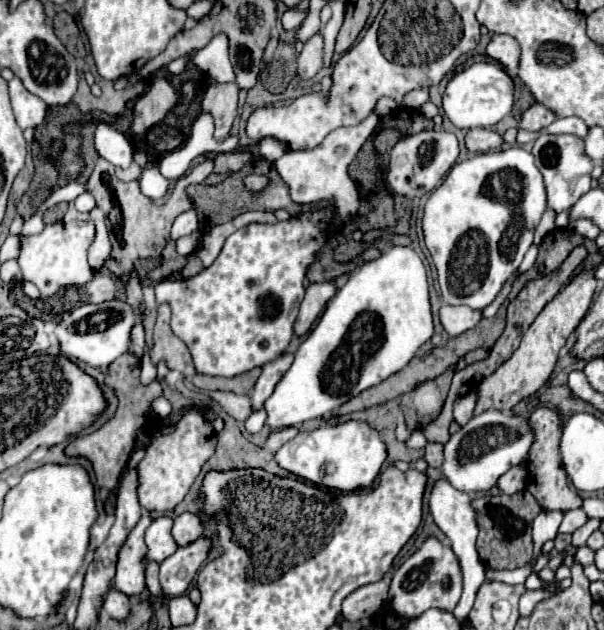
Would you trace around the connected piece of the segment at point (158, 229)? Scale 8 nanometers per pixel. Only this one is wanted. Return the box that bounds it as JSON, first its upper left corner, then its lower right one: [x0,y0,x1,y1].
[86,159,214,275]

